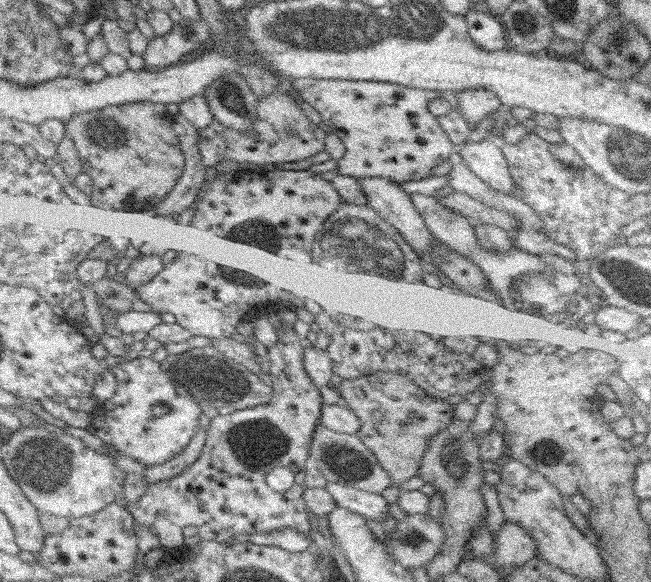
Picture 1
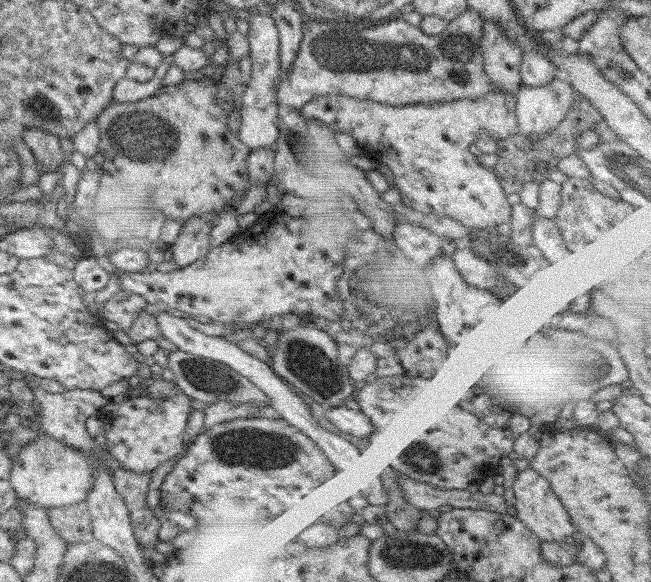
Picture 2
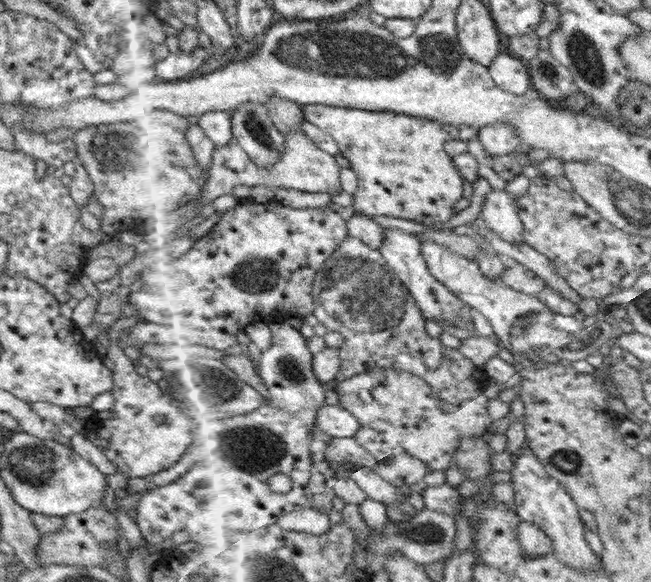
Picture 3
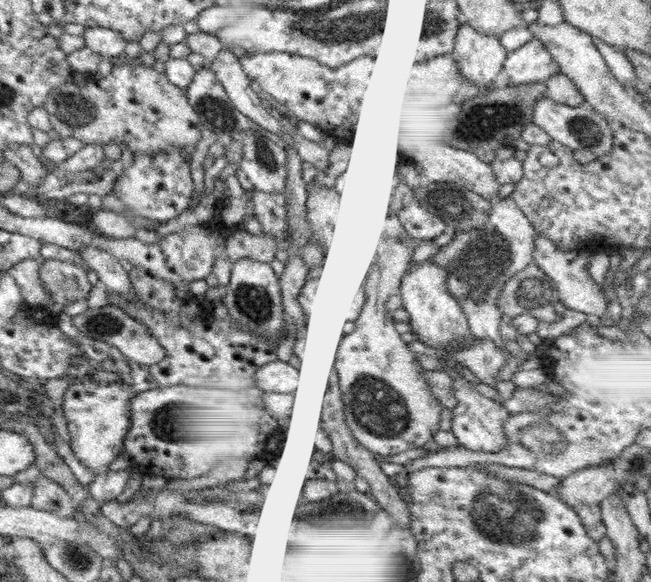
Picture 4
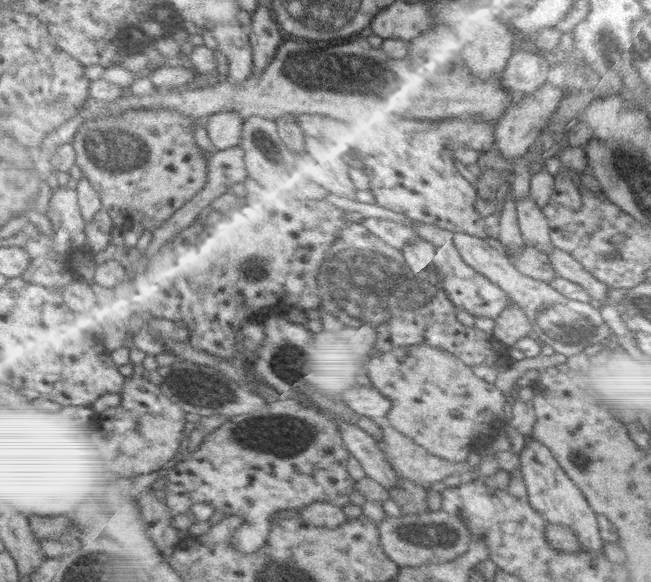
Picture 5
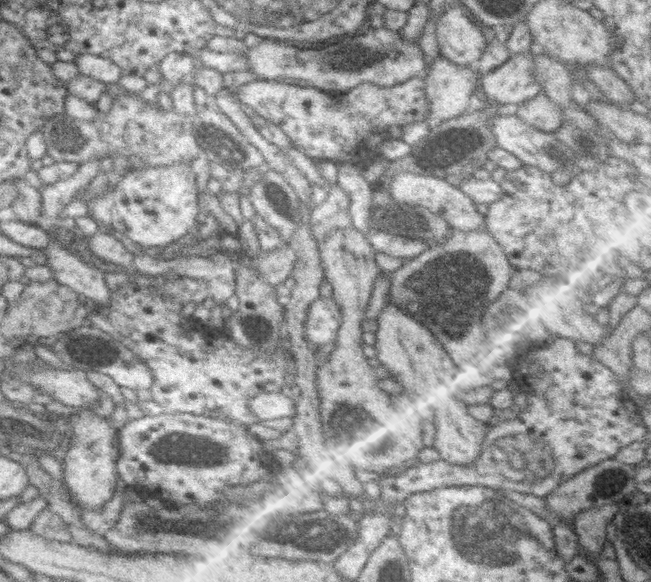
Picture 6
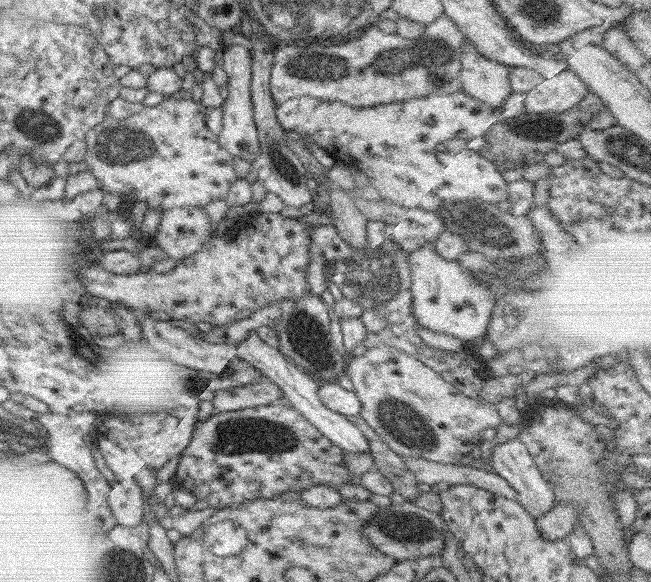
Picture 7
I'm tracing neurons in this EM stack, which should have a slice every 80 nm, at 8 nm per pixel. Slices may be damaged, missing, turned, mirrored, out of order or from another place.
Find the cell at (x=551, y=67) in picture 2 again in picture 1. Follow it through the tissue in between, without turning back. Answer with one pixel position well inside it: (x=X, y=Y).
(x=488, y=32)

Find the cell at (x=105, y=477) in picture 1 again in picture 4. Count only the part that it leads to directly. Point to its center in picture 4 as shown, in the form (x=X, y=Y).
(x=2, y=454)

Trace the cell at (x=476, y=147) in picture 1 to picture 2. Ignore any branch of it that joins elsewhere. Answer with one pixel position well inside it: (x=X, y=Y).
(x=546, y=234)

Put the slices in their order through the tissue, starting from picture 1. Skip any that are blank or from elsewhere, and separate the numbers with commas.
1, 3, 5, 2, 7, 4, 6

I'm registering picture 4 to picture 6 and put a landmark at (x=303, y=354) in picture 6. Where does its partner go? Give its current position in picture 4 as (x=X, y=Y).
(x=301, y=325)

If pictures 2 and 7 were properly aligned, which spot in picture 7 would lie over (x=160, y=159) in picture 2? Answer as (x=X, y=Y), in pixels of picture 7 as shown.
(x=142, y=164)

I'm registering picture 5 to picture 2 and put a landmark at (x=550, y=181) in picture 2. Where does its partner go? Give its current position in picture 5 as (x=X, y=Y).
(x=544, y=174)

